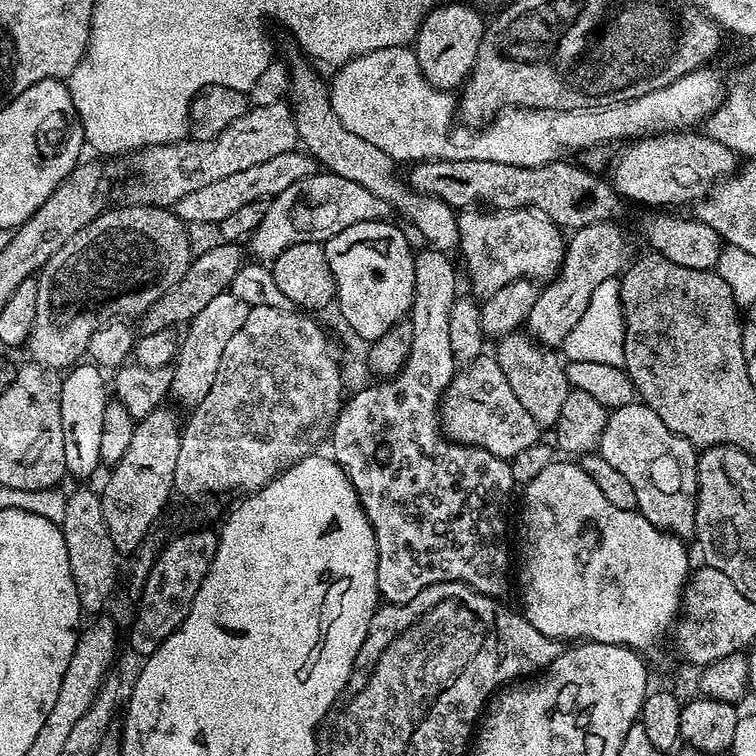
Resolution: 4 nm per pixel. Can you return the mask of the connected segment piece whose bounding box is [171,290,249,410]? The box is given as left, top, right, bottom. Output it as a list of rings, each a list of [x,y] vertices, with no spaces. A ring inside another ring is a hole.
[[[225,291],[209,303],[187,325],[188,333],[183,333],[180,341],[180,351],[174,361],[174,375],[172,377],[173,397],[177,396],[188,410],[210,394],[210,386],[214,386],[214,374],[218,374],[218,362],[222,362],[222,350],[226,350],[226,342],[242,330],[242,322],[246,322],[249,306],[236,298],[232,291]]]

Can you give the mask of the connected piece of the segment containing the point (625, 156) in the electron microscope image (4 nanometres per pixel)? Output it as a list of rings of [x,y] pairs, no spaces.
[[[668,130],[663,134],[650,134],[645,138],[637,139],[635,142],[629,143],[629,148],[625,150],[624,153],[620,156],[620,161],[616,164],[616,169],[613,170],[612,176],[610,175],[610,183],[613,188],[616,189],[617,192],[620,193],[621,197],[624,197],[627,201],[637,200],[640,204],[652,204],[648,206],[672,206],[668,204],[688,204],[691,205],[693,202],[697,200],[704,199],[705,196],[708,195],[709,192],[712,191],[713,188],[716,187],[717,183],[724,179],[726,176],[731,176],[733,172],[736,171],[738,167],[738,157],[736,153],[729,150],[726,146],[722,146],[722,142],[718,142],[714,138],[710,138],[703,131],[700,132],[684,132],[688,130],[680,130],[680,132],[675,136],[675,131]]]

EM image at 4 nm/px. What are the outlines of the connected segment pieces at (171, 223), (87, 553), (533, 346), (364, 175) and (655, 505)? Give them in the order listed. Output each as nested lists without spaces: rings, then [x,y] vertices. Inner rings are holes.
[[[125,204],[125,208],[112,206],[101,212],[90,226],[78,230],[78,234],[74,234],[74,238],[40,269],[36,280],[38,302],[26,349],[32,355],[29,357],[42,367],[53,370],[73,367],[87,353],[90,338],[94,338],[102,325],[135,321],[179,282],[192,263],[194,257],[187,241],[186,225],[176,217],[175,211],[154,208],[151,204]]]
[[[80,488],[68,495],[66,512],[60,521],[63,541],[66,542],[67,558],[70,563],[71,577],[78,591],[80,609],[83,613],[101,613],[103,606],[112,594],[116,584],[116,559],[118,553],[110,539],[102,515],[99,493],[93,489]]]
[[[524,330],[499,337],[495,344],[494,359],[498,366],[502,366],[502,374],[506,374],[510,390],[514,390],[518,402],[522,402],[522,407],[530,413],[530,418],[534,418],[534,422],[539,424],[541,429],[551,429],[558,422],[558,414],[562,414],[562,406],[566,403],[570,391],[564,369],[565,361],[555,351],[536,343]]]
[[[293,63],[290,68],[290,107],[296,119],[296,135],[303,151],[313,156],[327,171],[336,172],[342,178],[350,178],[350,182],[358,182],[358,186],[366,186],[370,194],[378,194],[378,198],[382,198],[391,209],[401,208],[409,222],[428,239],[427,243],[431,247],[451,253],[460,242],[457,209],[438,198],[412,191],[401,177],[400,180],[396,177],[397,161],[378,150],[378,146],[362,142],[358,134],[350,134],[350,130],[340,124],[338,114],[334,114],[329,85],[311,68],[313,65],[308,64]]]
[[[643,402],[611,409],[606,430],[602,430],[598,455],[606,458],[606,462],[610,462],[610,466],[619,470],[629,480],[630,486],[634,486],[636,508],[655,528],[665,529],[685,542],[695,537],[696,495],[700,489],[696,481],[698,452],[689,440],[674,434],[674,430],[670,430],[670,426],[666,426],[666,422],[662,422],[662,418],[654,414],[654,410],[647,408]]]

